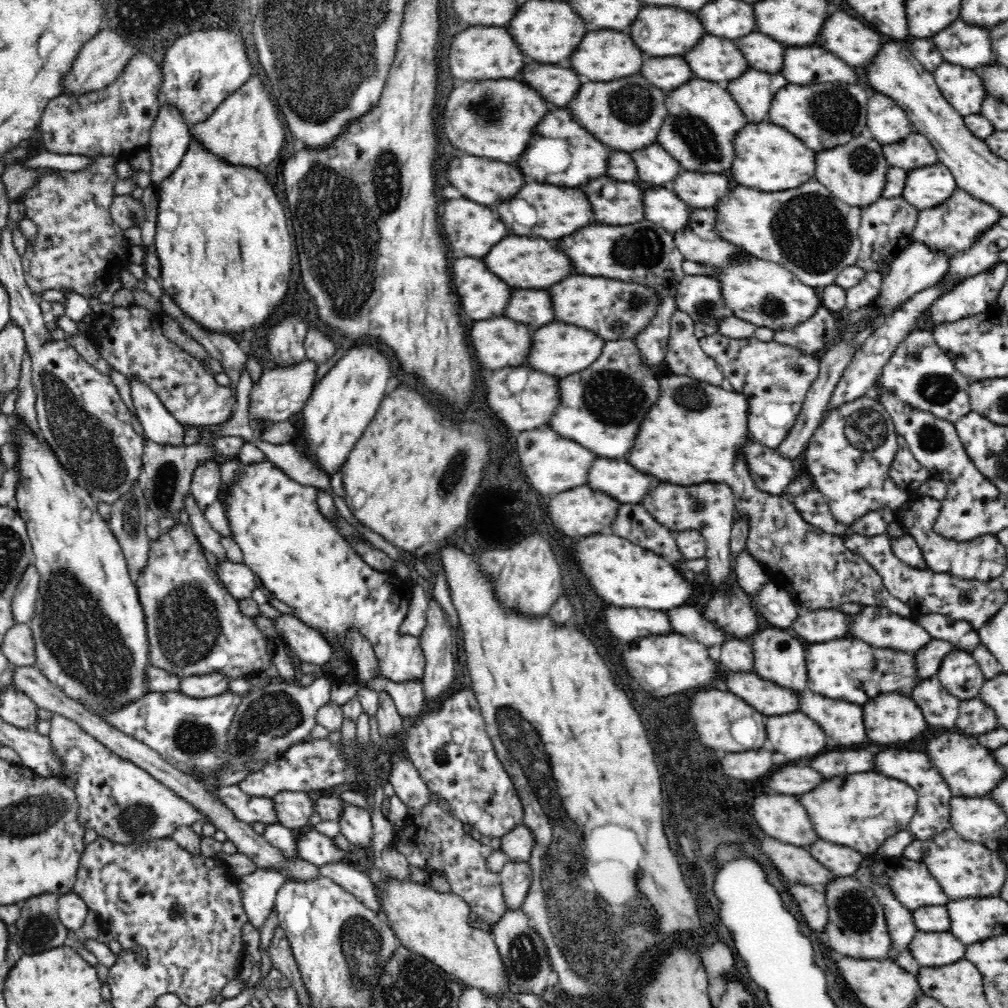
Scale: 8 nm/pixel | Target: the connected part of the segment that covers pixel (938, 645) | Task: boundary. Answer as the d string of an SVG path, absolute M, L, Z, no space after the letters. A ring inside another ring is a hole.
M933 639L926 646L922 646L918 651L912 653L914 663L916 663L914 679L920 682L920 680L923 681L936 675L942 659L952 650L954 650L952 643L948 643L946 640Z

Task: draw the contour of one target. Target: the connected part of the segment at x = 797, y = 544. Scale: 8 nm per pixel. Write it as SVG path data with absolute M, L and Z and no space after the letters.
M671 372L660 378L658 386L660 394L656 398L654 408L648 410L646 420L640 424L636 446L632 448L632 452L628 452L628 464L640 468L640 472L644 474L656 476L658 480L664 482L668 480L680 486L702 484L702 482L726 482L735 498L736 519L744 519L748 523L746 553L764 566L769 581L788 589L790 597L799 609L807 611L838 609L842 604L850 602L862 606L885 607L907 618L913 616L912 608L906 602L892 596L874 566L870 565L863 556L848 550L842 537L828 534L808 524L800 516L788 495L769 495L754 484L746 465L746 457L740 452L749 433L746 420L748 401L742 393L728 391Z

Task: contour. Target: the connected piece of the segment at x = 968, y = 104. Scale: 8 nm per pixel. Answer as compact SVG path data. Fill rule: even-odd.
M943 61L933 77L944 99L963 118L980 113L987 93L977 70Z

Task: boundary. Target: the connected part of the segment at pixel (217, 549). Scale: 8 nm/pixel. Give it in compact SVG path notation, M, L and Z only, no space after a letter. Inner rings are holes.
M194 498L186 500L186 511L189 514L191 530L200 546L206 551L213 552L217 559L227 559L224 548L220 545L220 533L216 532L206 520L204 513L200 511Z

